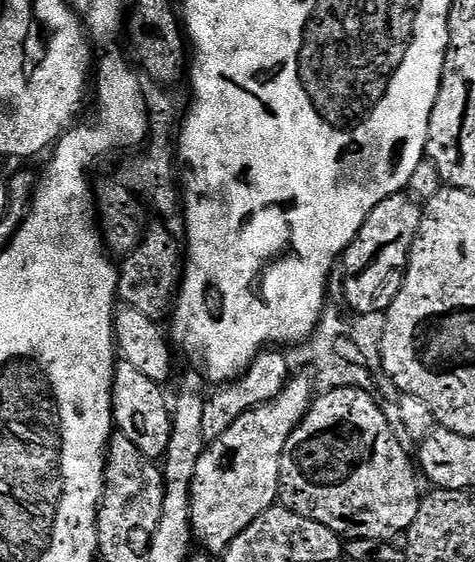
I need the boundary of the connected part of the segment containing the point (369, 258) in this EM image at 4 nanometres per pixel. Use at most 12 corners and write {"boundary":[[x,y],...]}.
{"boundary":[[404,192],[367,215],[343,254],[354,314],[399,295],[422,206]]}

